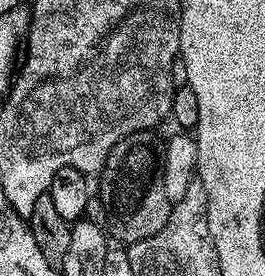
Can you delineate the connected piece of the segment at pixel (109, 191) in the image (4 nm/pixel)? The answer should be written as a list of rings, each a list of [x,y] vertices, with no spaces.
[[[146,131],[119,139],[119,143],[111,147],[105,166],[100,171],[101,205],[109,220],[108,236],[114,242],[142,241],[155,235],[155,231],[160,231],[163,223],[167,223],[171,202],[167,199],[167,191],[163,191],[165,146],[162,138],[157,138],[157,135],[156,132]]]

